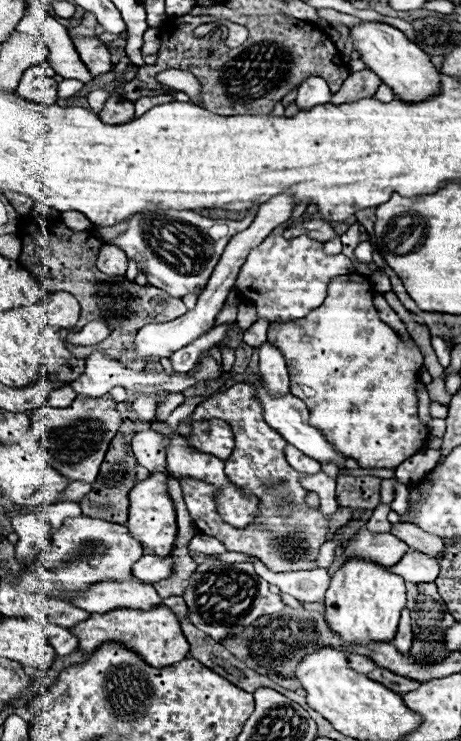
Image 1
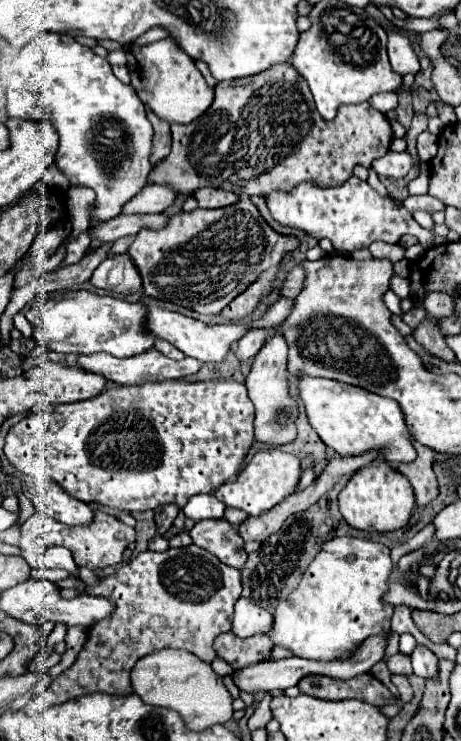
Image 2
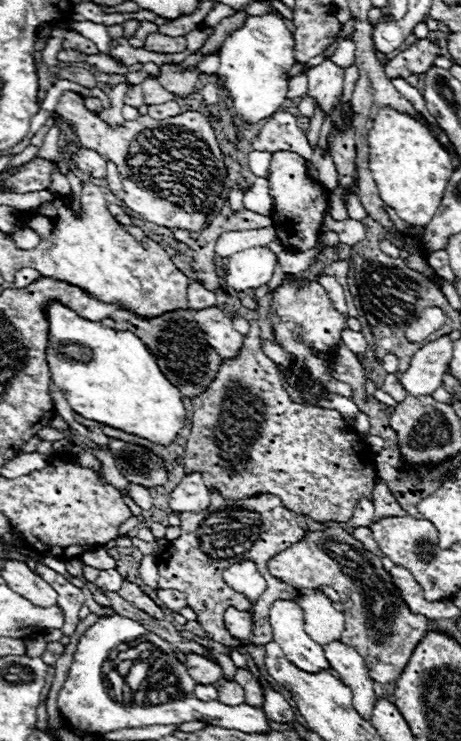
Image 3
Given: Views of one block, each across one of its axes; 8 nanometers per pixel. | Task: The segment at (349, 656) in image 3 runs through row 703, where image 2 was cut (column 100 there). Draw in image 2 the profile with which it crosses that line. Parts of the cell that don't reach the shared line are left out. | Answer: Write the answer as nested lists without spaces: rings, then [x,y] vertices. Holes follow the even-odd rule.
[[[150,348],[150,350],[130,356],[130,358],[116,358],[110,354],[82,354],[82,356],[78,356],[78,366],[88,372],[96,372],[116,384],[144,384],[144,382],[152,382],[152,380],[176,380],[176,378],[188,376],[188,374],[194,374],[200,370],[200,360],[188,358],[188,356],[182,360],[170,360],[170,358],[162,356],[156,348]]]

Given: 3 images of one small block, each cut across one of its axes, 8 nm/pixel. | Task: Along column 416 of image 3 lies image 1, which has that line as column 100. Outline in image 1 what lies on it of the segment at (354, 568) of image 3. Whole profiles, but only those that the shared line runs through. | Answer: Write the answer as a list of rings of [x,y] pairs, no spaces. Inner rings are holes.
[[[158,606],[148,612],[122,608],[122,610],[112,610],[106,614],[92,614],[90,620],[80,622],[78,626],[70,628],[70,632],[78,636],[78,640],[80,640],[78,646],[82,648],[84,654],[94,652],[104,642],[118,640],[118,642],[124,642],[128,648],[136,650],[136,654],[140,654],[154,668],[172,666],[172,664],[184,660],[186,654],[190,652],[190,644],[186,642],[186,638],[182,634],[178,618],[166,606]]]

